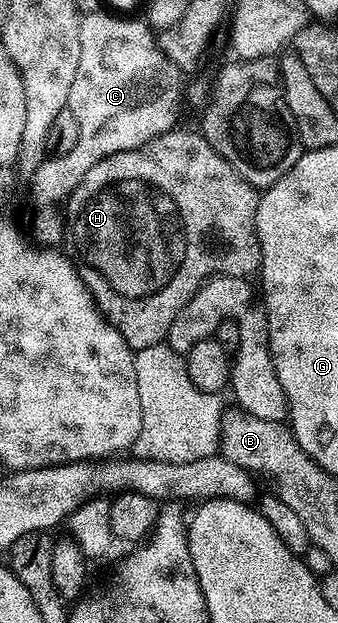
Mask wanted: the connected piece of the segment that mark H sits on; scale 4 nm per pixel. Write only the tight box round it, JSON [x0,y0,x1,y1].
[65,131,260,350]

